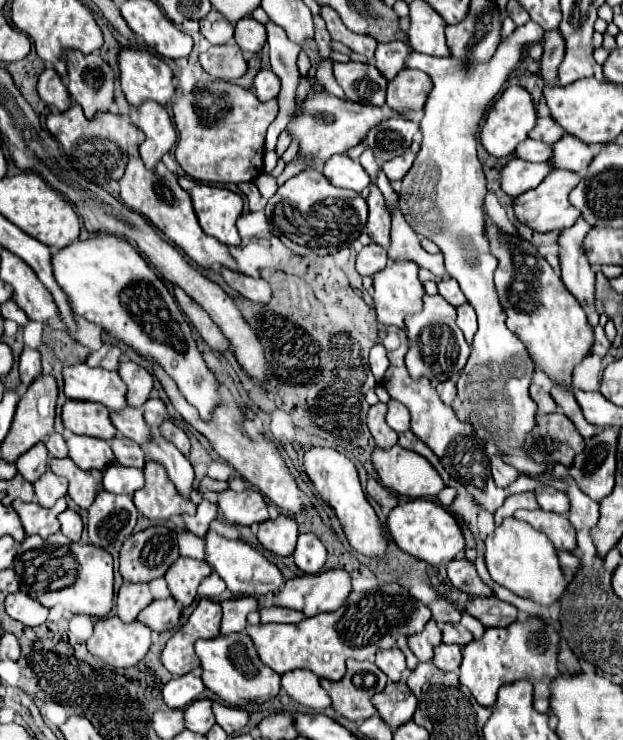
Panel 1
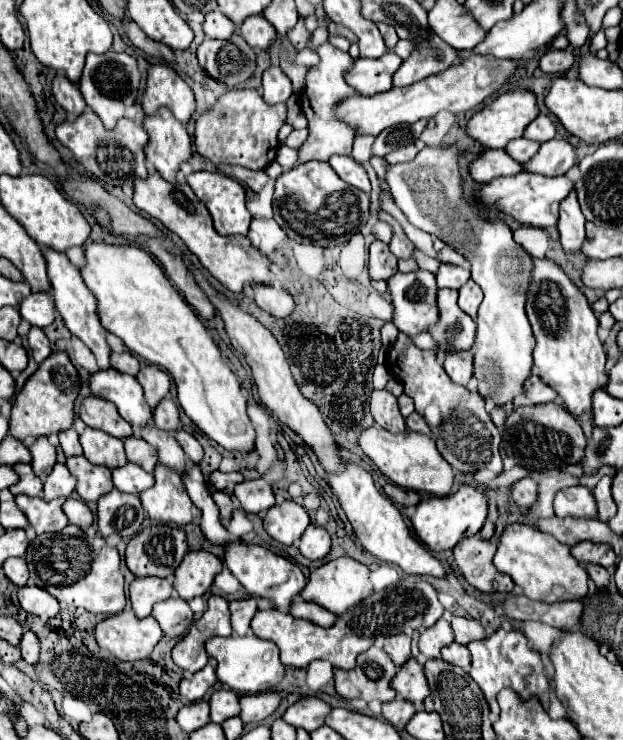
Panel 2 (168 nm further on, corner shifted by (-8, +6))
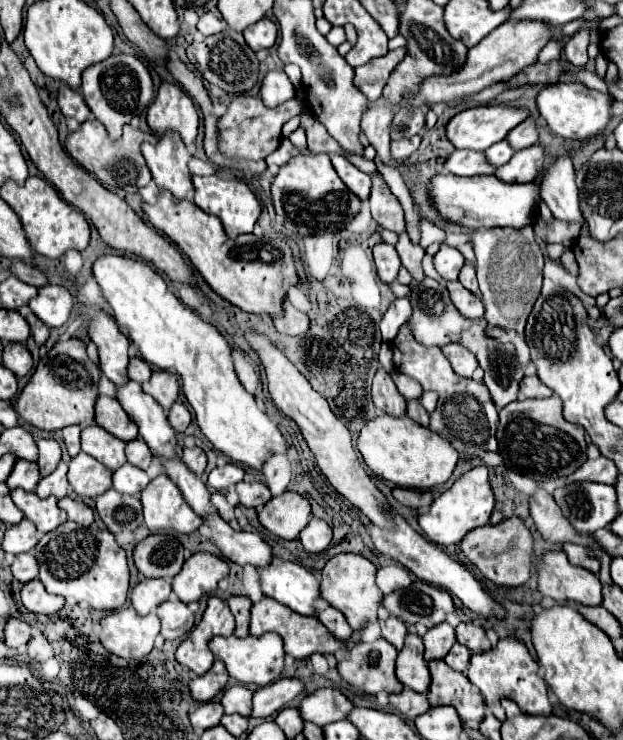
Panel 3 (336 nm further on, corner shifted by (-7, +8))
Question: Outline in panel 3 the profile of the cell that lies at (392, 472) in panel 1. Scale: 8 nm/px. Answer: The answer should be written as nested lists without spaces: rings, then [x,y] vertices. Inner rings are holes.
[[[382,414],[382,416],[370,420],[360,430],[356,448],[360,450],[368,468],[378,478],[384,478],[402,488],[426,490],[426,488],[442,486],[444,482],[450,480],[454,466],[458,462],[458,452],[454,452],[450,442],[446,442],[432,430],[418,426],[408,416],[392,418],[388,414]]]

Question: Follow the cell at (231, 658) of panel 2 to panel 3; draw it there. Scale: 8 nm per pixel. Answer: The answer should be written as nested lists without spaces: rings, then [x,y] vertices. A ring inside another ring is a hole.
[[[264,634],[260,638],[248,636],[248,638],[238,638],[238,636],[214,636],[210,640],[210,650],[212,654],[226,664],[226,670],[230,678],[242,682],[242,684],[256,684],[256,686],[266,686],[274,680],[280,678],[284,670],[284,650],[282,650],[282,638],[278,634]]]

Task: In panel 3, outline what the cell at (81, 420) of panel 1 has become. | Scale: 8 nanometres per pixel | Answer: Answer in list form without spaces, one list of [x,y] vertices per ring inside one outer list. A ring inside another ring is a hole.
[[[98,396],[94,408],[96,408],[94,422],[98,426],[102,426],[104,430],[108,430],[110,434],[114,434],[116,438],[126,442],[126,440],[134,440],[134,436],[138,436],[136,424],[128,418],[128,414],[122,410],[122,406],[118,404],[116,398]]]

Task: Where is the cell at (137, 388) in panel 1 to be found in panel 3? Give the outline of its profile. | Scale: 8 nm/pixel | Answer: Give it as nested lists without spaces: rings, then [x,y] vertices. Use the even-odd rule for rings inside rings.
[[[156,370],[150,376],[150,380],[142,384],[142,390],[146,394],[150,394],[164,410],[168,410],[180,394],[180,384],[178,384],[178,378],[174,374]]]

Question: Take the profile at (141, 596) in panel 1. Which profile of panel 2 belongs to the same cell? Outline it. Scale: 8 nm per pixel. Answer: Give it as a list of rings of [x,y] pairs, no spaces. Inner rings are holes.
[[[135,578],[129,586],[129,600],[137,618],[151,614],[155,602],[167,600],[173,594],[173,588],[163,578]]]

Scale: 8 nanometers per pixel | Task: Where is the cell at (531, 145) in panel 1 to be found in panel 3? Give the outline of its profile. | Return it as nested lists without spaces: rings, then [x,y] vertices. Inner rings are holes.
[[[502,140],[502,142],[496,142],[494,146],[490,146],[490,150],[486,150],[484,154],[486,154],[486,158],[488,158],[490,164],[504,166],[514,156],[514,148],[508,146],[506,140]]]

